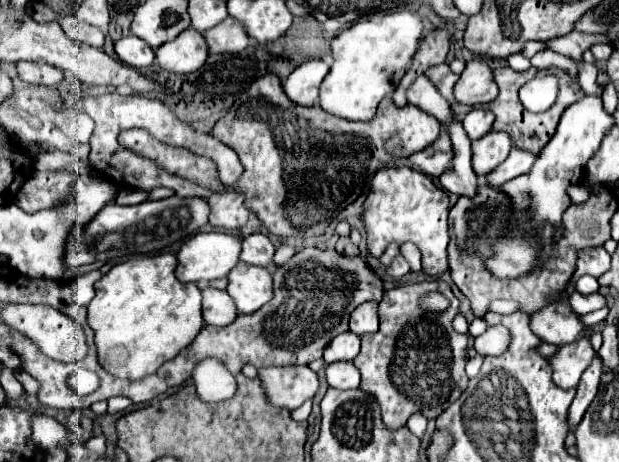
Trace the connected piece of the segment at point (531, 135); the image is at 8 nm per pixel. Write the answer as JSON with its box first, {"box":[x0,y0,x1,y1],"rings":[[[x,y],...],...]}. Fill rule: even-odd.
{"box":[489,66,585,154],"rings":[[[499,66],[499,68],[495,68],[493,74],[495,74],[495,82],[497,82],[497,86],[499,86],[499,96],[497,96],[493,102],[489,102],[489,110],[495,112],[493,130],[503,130],[503,132],[507,132],[517,148],[523,148],[523,150],[529,150],[529,152],[535,152],[535,154],[539,154],[539,150],[541,150],[541,148],[551,140],[551,136],[555,134],[557,122],[559,122],[563,110],[565,110],[569,104],[573,104],[573,102],[577,102],[577,100],[581,100],[581,98],[585,96],[585,92],[581,90],[579,82],[577,82],[575,78],[571,78],[565,70],[559,70],[559,68],[557,68],[557,76],[561,76],[561,92],[559,92],[557,102],[553,104],[553,108],[549,108],[547,112],[541,112],[541,114],[527,112],[527,110],[523,108],[523,104],[519,102],[517,92],[519,92],[519,88],[523,86],[523,82],[527,82],[527,80],[533,78],[533,76],[537,76],[539,72],[541,72],[541,70],[537,70],[537,68],[531,68],[529,72],[515,72],[511,66]]]}

